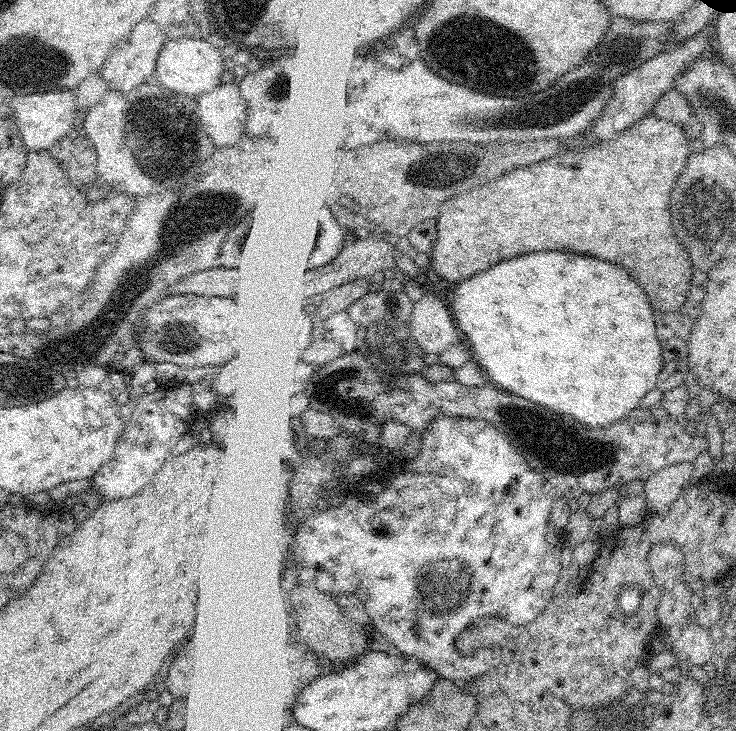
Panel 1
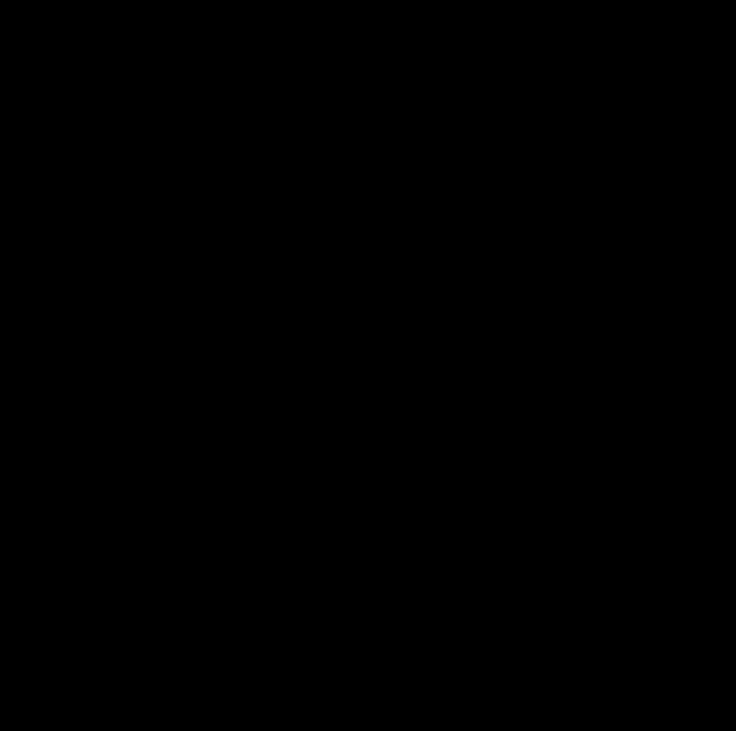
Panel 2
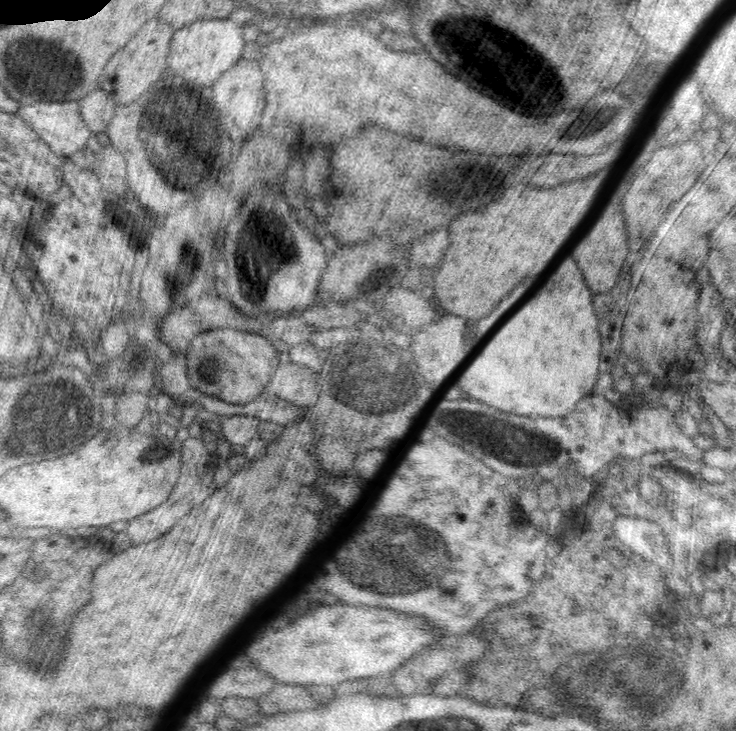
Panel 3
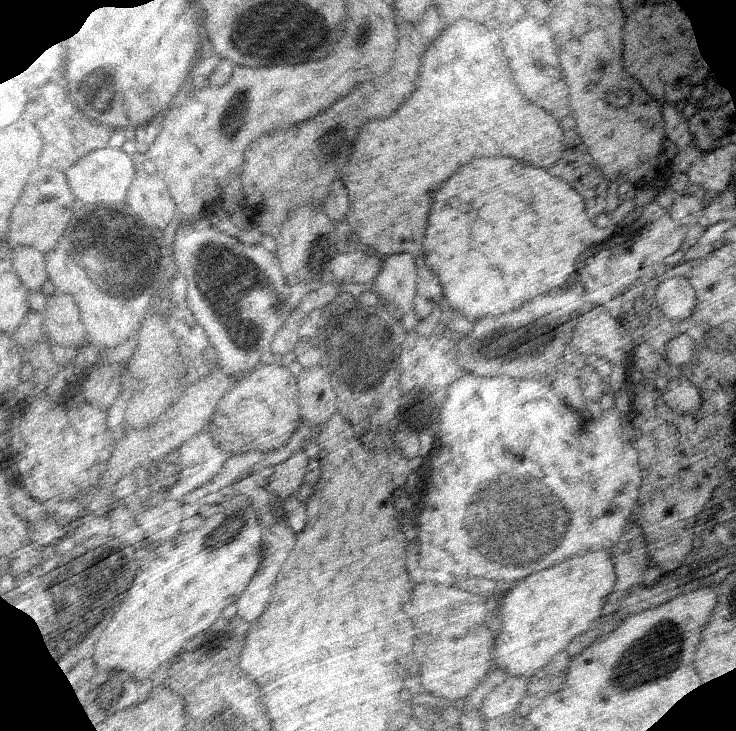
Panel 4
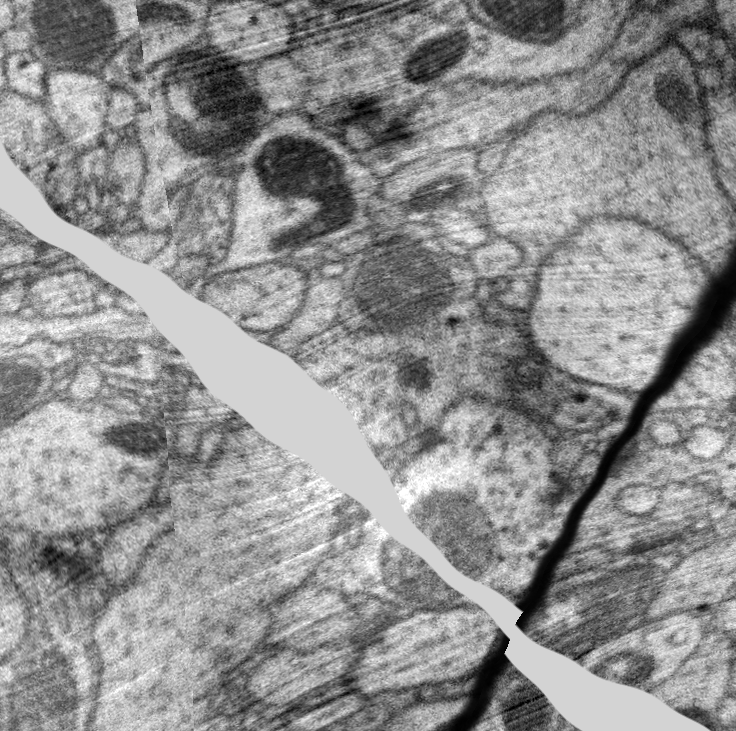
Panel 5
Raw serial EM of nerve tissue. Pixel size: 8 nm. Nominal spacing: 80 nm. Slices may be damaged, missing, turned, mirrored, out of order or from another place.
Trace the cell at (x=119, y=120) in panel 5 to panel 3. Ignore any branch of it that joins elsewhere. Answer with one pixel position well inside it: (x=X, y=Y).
(x=97, y=109)

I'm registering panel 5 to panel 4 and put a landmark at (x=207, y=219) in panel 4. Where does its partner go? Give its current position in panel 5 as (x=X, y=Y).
(x=323, y=128)

